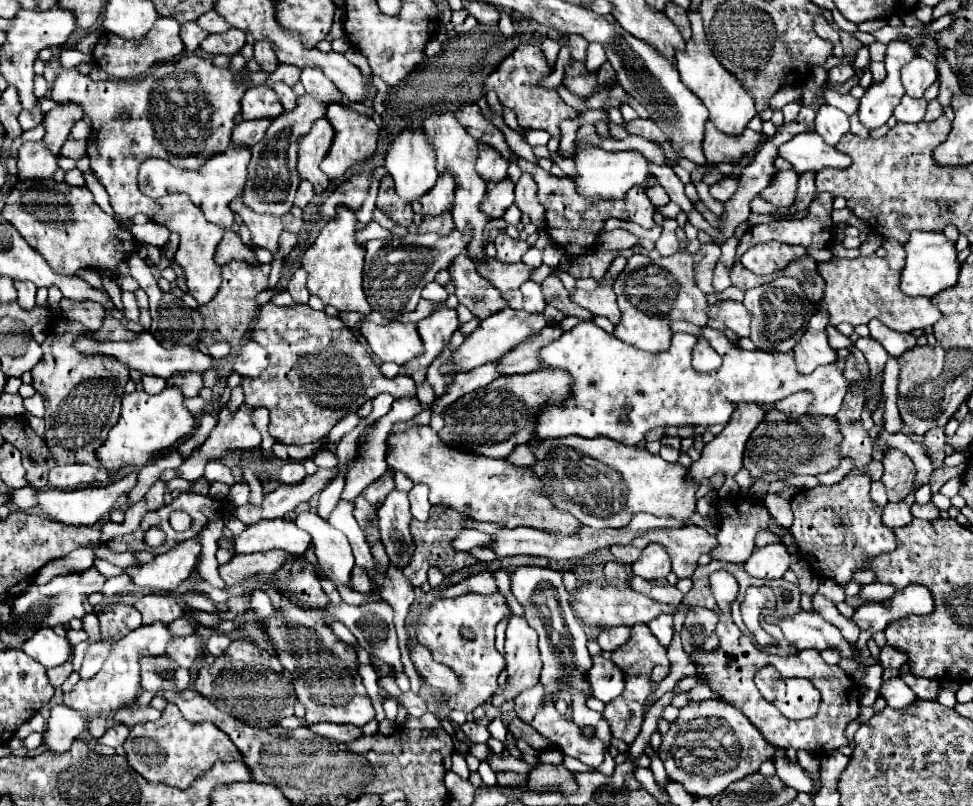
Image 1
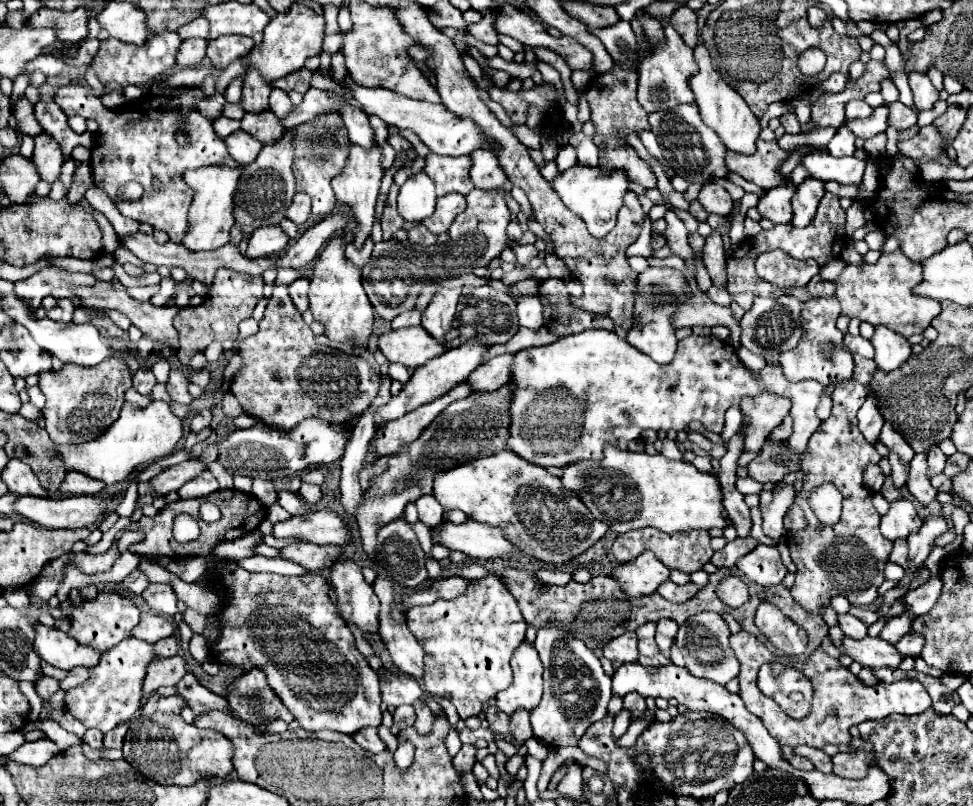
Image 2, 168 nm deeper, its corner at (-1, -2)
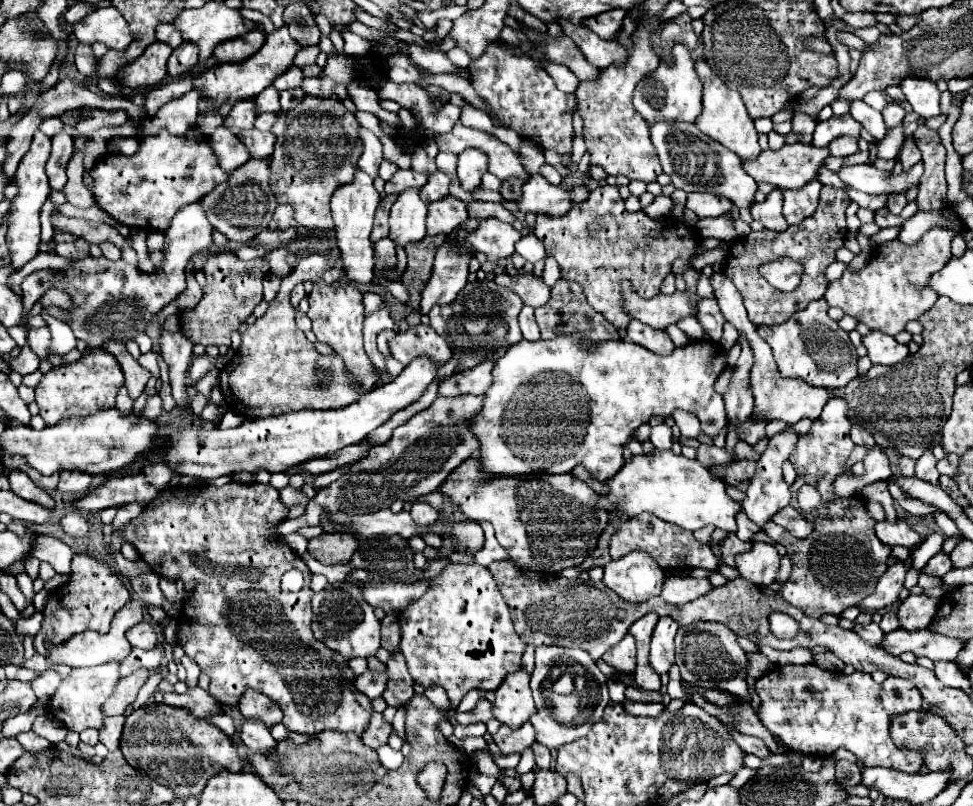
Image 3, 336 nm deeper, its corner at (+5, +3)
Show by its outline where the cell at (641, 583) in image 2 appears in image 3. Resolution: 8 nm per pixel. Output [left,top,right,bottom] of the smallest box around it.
[604,551,664,603]

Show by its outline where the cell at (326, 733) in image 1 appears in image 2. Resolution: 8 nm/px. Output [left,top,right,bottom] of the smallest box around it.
[352,728,386,754]

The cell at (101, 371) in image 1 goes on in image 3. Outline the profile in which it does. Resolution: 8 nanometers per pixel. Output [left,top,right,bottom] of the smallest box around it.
[36,349,124,425]

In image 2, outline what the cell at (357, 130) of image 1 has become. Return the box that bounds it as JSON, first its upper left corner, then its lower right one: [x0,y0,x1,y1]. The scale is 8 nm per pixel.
[332,144,382,250]

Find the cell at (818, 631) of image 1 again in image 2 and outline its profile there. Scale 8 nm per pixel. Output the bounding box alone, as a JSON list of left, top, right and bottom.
[842,636,904,668]

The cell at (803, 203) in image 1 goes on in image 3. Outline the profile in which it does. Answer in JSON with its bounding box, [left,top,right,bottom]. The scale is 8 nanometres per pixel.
[784,179,820,225]

